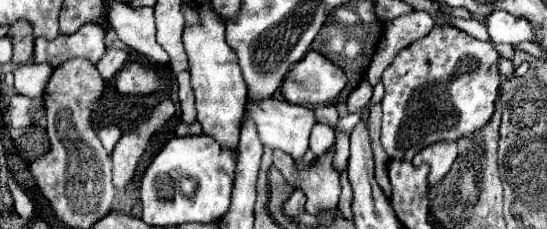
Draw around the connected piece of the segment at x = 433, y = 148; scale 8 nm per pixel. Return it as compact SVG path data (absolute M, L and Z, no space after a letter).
M443 140L443 142L435 142L429 148L423 148L415 158L413 164L421 166L421 164L429 164L431 172L429 172L429 184L433 186L435 182L439 182L451 168L451 164L457 158L457 144L453 140Z

